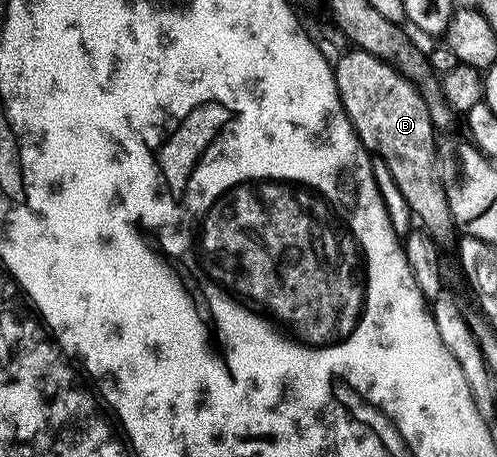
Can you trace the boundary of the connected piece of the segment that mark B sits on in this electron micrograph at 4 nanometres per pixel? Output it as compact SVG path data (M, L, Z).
M352 48L349 54L341 56L340 63L335 63L336 87L365 150L386 160L386 168L390 168L419 225L443 240L454 234L454 223L450 204L446 204L444 184L438 177L438 134L432 113L428 111L425 95L420 95L419 88L390 63L368 50Z

